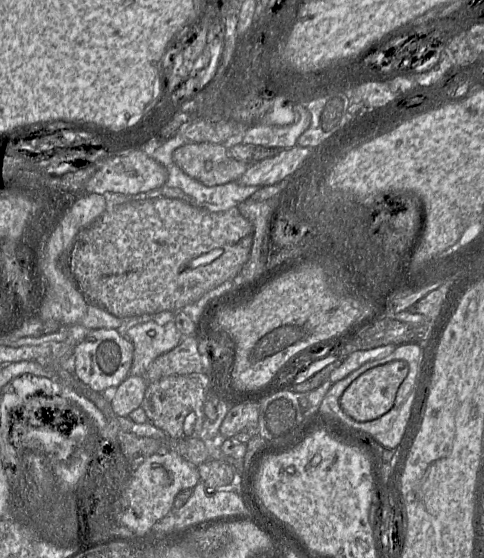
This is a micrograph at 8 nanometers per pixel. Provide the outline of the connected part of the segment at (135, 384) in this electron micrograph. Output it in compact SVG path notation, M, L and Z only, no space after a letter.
M128 376L118 387L111 401L117 416L128 417L141 406L147 383L142 376Z

